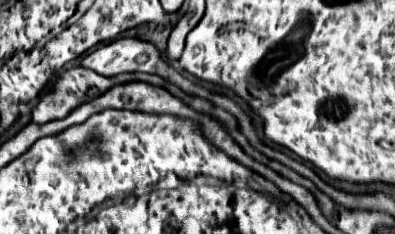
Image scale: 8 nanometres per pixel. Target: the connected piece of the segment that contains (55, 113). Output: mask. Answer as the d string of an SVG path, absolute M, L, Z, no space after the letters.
M71 67L71 69L67 69L67 71L59 77L55 89L53 89L51 93L47 93L47 95L41 97L41 101L37 103L37 107L35 107L33 115L31 115L31 121L33 121L33 123L47 123L47 121L53 121L53 119L63 119L63 117L67 117L75 107L79 107L79 105L83 105L83 103L87 103L87 101L99 97L103 91L111 89L113 85L127 83L127 81L148 82L167 89L173 95L181 99L186 98L183 90L156 74L135 72L121 73L121 75L115 75L115 77L103 77L103 75L99 75L99 73L95 73L95 71L87 69L87 67Z

